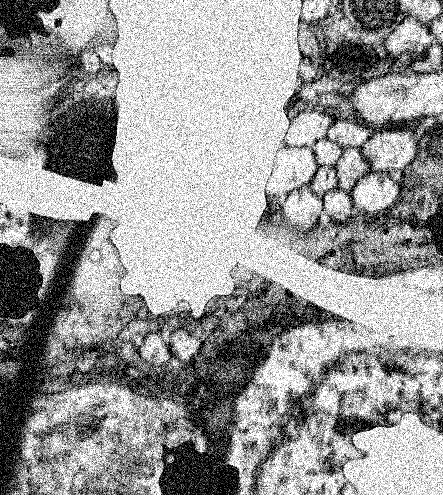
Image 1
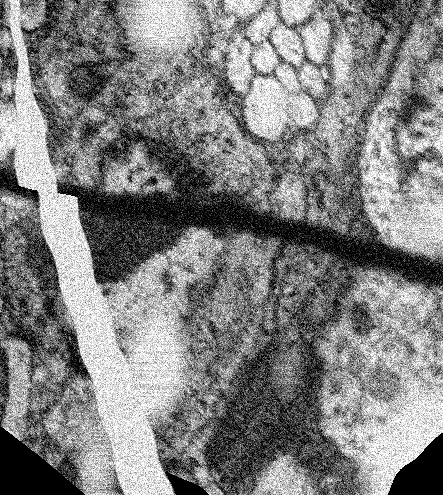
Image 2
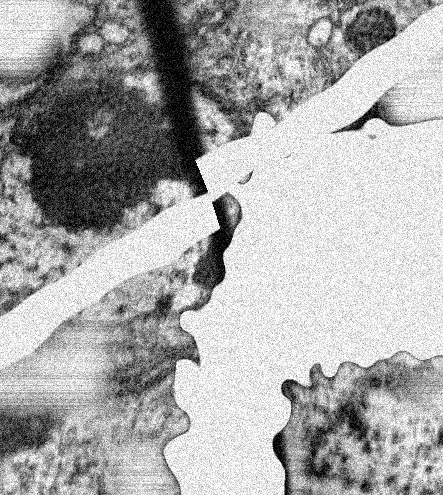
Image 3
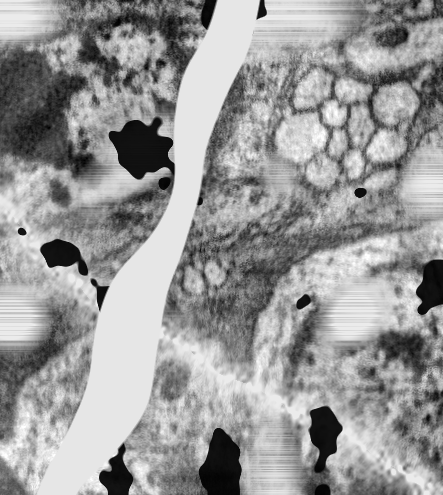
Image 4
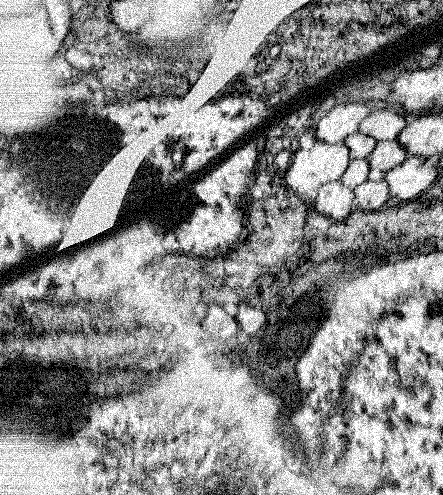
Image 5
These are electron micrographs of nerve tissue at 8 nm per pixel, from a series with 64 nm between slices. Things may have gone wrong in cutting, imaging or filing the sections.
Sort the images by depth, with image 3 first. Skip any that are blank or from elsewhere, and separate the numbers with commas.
3, 5, 1, 4, 2

